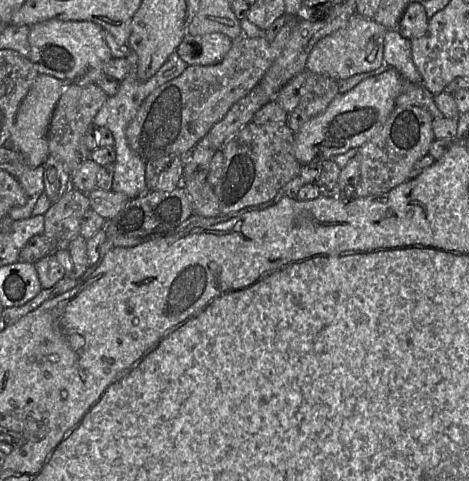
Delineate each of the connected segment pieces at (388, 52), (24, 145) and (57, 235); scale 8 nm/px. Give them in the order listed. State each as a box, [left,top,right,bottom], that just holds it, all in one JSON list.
[[384,29,422,85],[9,74,70,168],[44,186,89,241]]

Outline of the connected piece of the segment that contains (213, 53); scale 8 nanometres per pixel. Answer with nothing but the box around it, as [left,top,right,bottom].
[176,33,232,65]

